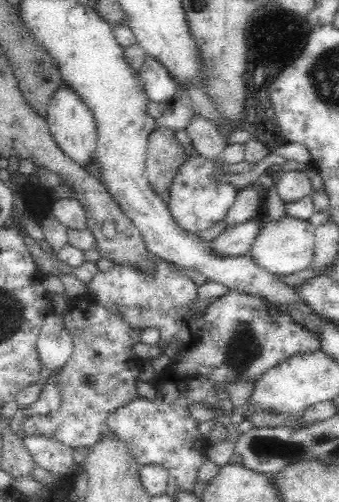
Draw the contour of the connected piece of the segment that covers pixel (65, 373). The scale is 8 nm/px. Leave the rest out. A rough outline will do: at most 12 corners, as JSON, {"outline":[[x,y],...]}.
{"outline":[[91,295],[62,319],[73,350],[61,408],[24,418],[71,448],[114,434],[108,414],[139,396],[146,359],[131,328]]}

